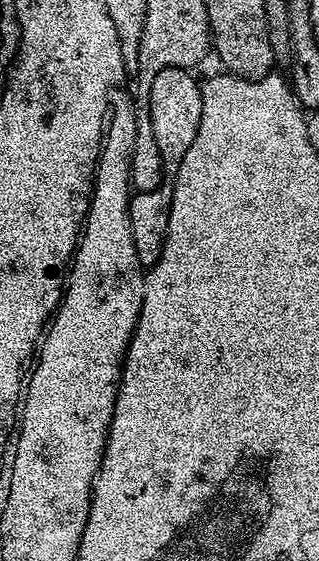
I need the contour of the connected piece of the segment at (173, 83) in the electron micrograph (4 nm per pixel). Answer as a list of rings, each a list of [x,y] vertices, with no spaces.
[[[165,68],[153,77],[148,86],[146,104],[152,119],[153,138],[160,152],[163,176],[174,177],[179,173],[180,163],[199,131],[200,118],[203,115],[203,95],[201,82],[191,75],[187,69]]]

